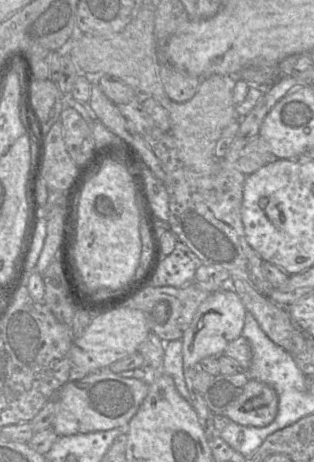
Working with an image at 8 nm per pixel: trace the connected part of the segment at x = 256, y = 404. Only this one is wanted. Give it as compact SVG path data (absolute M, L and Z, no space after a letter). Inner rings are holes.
M249 379L241 394L224 410L231 421L254 427L265 427L276 417L278 395L269 385Z

